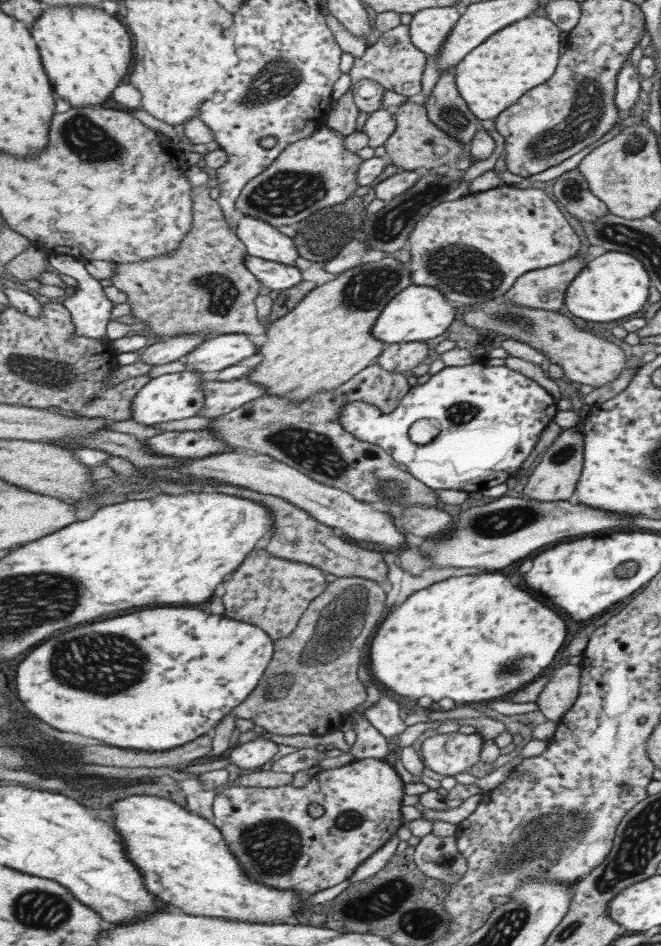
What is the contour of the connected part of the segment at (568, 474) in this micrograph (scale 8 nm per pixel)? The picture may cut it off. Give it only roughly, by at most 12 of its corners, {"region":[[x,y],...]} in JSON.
{"region":[[559,433],[527,477],[523,498],[564,501],[583,466],[584,440]]}

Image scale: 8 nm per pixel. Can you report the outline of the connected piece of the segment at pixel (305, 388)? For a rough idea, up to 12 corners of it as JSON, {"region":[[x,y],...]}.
{"region":[[384,255],[266,327],[245,380],[307,401],[375,362],[381,309],[410,283]]}

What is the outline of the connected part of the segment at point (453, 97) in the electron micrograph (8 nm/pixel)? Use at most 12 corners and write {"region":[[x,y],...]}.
{"region":[[452,69],[425,100],[426,116],[462,147],[482,129],[457,92]]}

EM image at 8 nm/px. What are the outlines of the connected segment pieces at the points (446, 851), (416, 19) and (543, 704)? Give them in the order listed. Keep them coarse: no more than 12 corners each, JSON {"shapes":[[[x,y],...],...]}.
{"shapes":[[[428,833],[412,850],[425,876],[453,885],[465,874],[454,835]],[[457,6],[412,14],[410,41],[435,60],[460,13]],[[581,665],[555,669],[535,700],[558,722],[579,692]]]}

